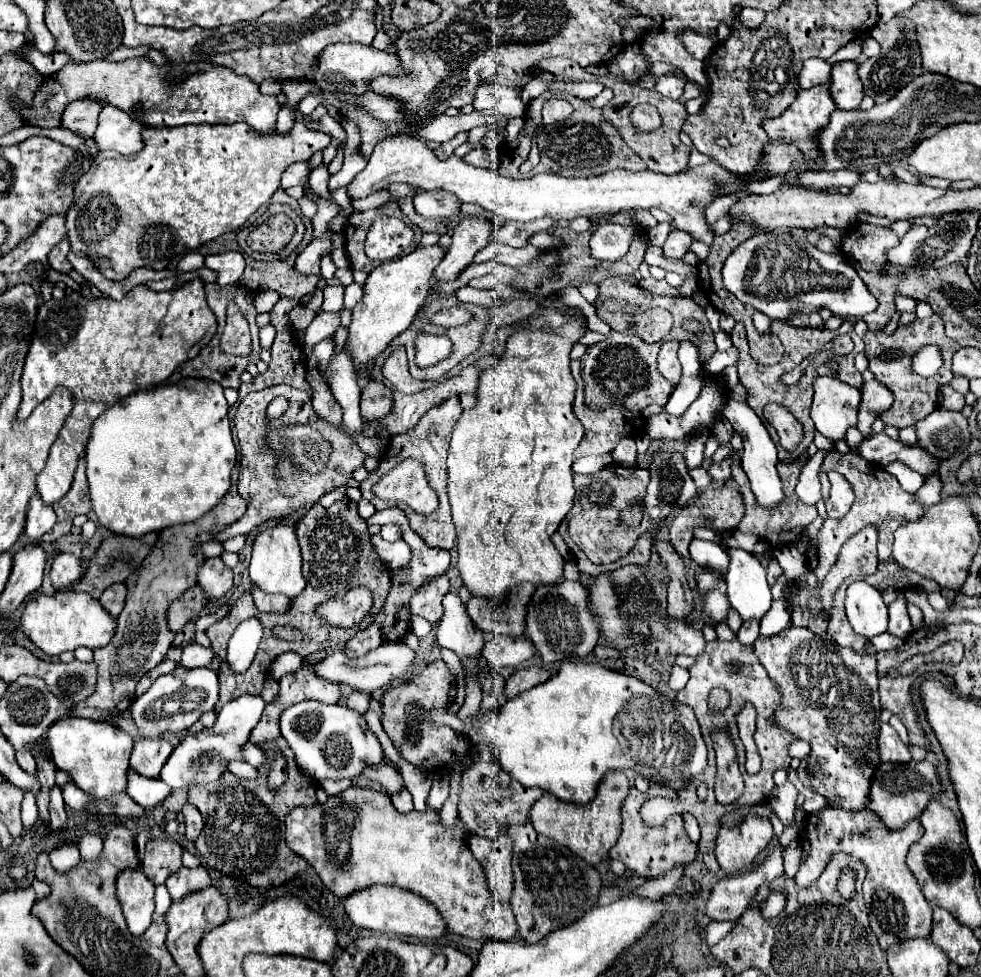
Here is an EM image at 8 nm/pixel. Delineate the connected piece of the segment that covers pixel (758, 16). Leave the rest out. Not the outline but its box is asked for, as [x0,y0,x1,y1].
[740,8,766,28]

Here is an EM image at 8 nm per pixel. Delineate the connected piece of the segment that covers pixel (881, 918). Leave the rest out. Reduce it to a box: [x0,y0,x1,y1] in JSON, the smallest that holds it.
[796,808,932,950]

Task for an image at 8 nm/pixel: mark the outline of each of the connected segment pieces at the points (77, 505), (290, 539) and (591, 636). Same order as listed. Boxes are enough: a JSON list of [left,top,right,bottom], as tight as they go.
[[42,456,92,543],[250,526,306,598],[526,580,598,664]]

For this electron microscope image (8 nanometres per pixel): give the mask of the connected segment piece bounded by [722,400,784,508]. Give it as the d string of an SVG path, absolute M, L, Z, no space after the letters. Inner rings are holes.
M728 400L722 408L722 416L732 424L732 428L742 436L744 440L744 452L742 452L742 470L746 472L752 492L756 496L756 502L764 508L776 508L782 502L782 482L780 476L776 472L776 464L778 464L778 452L776 446L766 430L766 426L762 424L762 420L754 414L754 410L746 404L746 402L736 402L736 400Z

